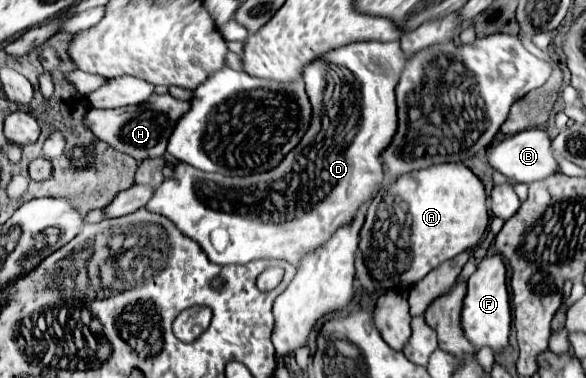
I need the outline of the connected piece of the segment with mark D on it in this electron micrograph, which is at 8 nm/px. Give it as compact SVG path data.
M396 40L354 42L324 54L308 64L302 74L312 104L312 120L298 148L288 152L282 164L270 172L254 176L224 176L178 162L174 166L174 178L164 180L154 190L146 208L172 220L186 236L194 238L218 266L246 264L256 258L278 258L298 266L306 252L314 252L314 248L320 248L330 240L340 226L350 224L358 208L372 202L378 186L384 182L386 168L382 164L382 152L390 146L390 140L394 140L394 128L398 128L394 90L402 68L404 54Z

